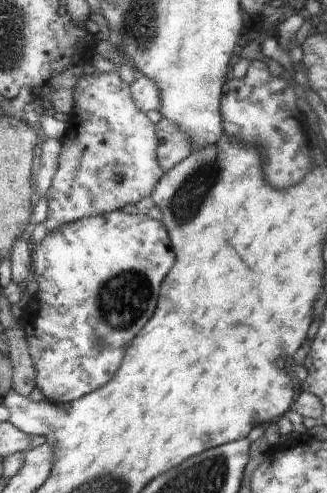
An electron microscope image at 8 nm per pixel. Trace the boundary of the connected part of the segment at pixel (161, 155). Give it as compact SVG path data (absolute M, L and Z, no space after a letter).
M159 119L154 125L156 137L156 162L163 169L163 173L171 171L175 165L179 165L181 161L185 161L189 157L191 145L189 145L189 137L185 137L185 133L181 133L181 129L177 125L173 125L173 121L169 119Z

